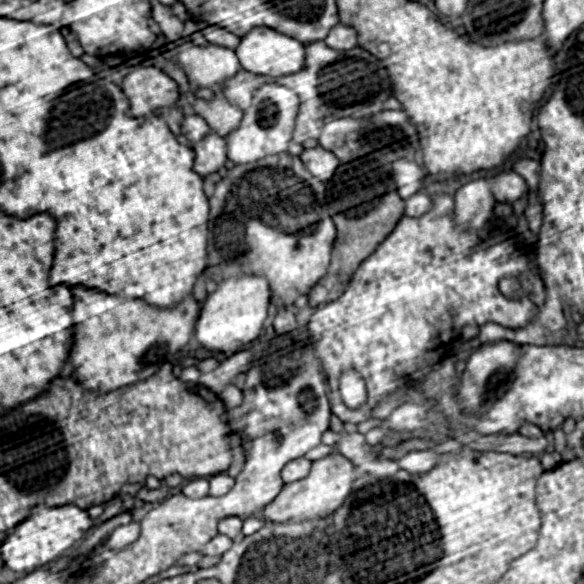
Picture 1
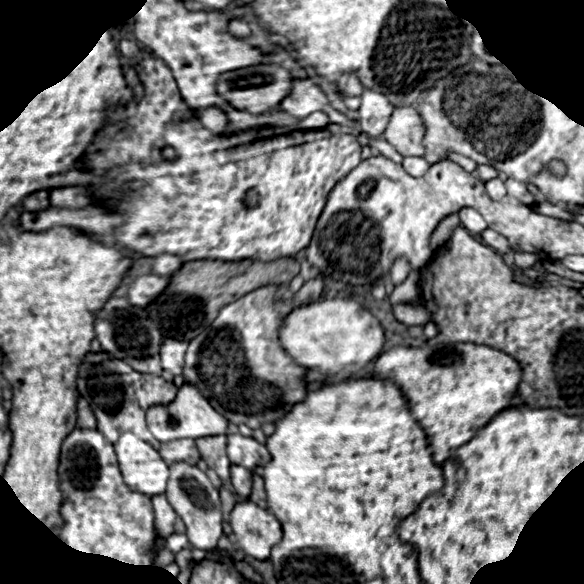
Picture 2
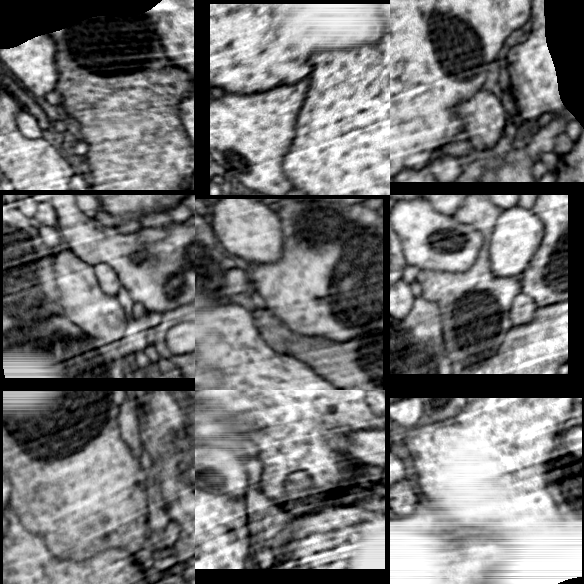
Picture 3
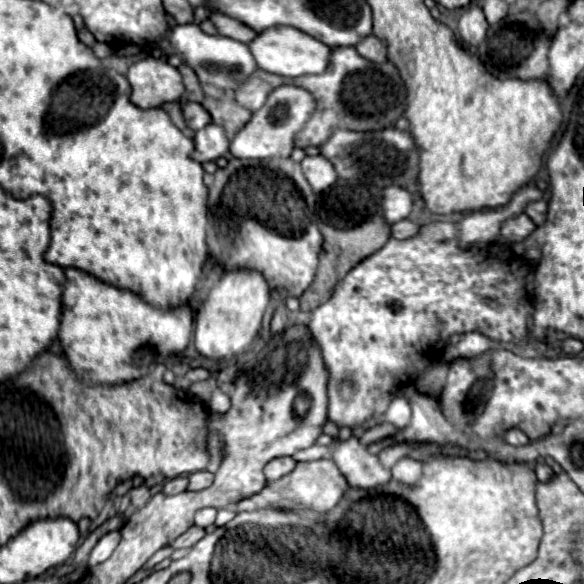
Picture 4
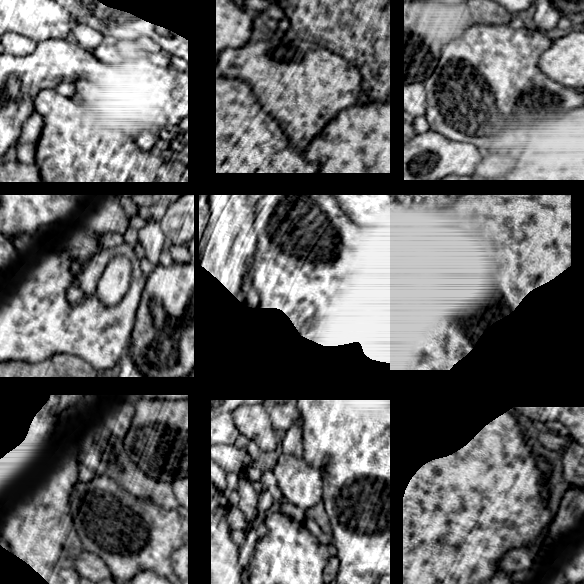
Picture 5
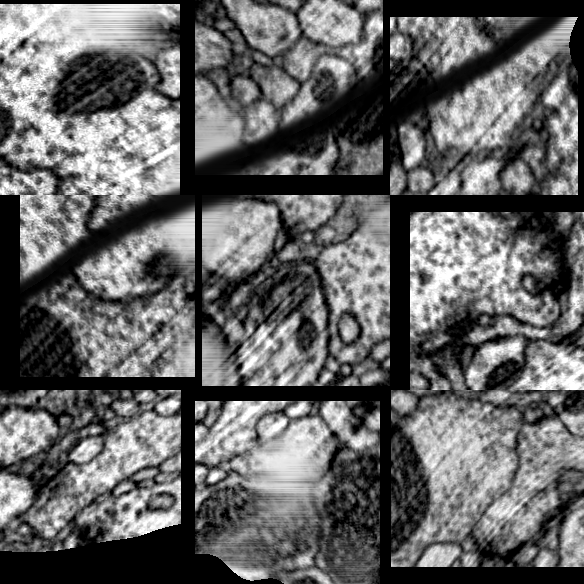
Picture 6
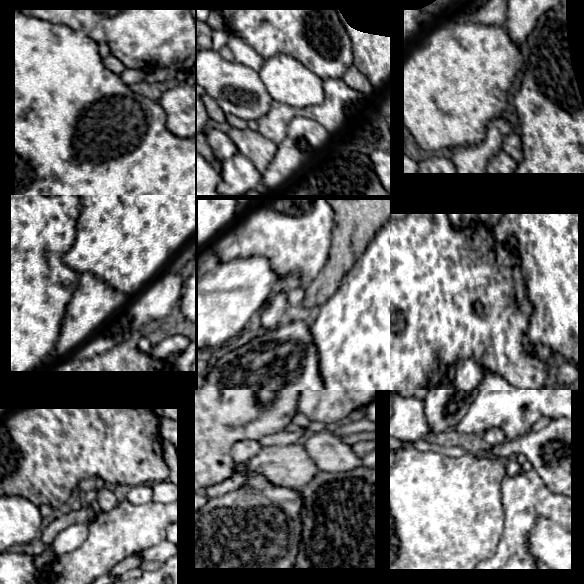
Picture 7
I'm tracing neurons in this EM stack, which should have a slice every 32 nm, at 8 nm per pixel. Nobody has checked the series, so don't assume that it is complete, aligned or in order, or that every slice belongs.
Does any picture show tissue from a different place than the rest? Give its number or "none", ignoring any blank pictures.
none

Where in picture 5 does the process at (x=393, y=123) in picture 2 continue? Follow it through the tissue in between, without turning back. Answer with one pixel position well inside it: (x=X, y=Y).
(x=29, y=11)

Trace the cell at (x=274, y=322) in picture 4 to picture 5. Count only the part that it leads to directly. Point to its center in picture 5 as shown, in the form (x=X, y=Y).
(x=545, y=19)

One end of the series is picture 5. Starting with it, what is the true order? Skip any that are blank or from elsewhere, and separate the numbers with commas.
5, 3, 1, 6, 4, 7, 2

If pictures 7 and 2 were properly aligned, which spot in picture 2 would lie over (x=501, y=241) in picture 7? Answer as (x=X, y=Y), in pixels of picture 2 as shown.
(x=90, y=173)

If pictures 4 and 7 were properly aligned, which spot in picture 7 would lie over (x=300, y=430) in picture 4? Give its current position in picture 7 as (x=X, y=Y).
(x=264, y=416)

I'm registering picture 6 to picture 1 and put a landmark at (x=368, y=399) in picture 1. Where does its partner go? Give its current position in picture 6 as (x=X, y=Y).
(x=363, y=338)

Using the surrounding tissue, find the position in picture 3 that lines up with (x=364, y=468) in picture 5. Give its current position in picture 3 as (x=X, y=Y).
(x=439, y=73)

